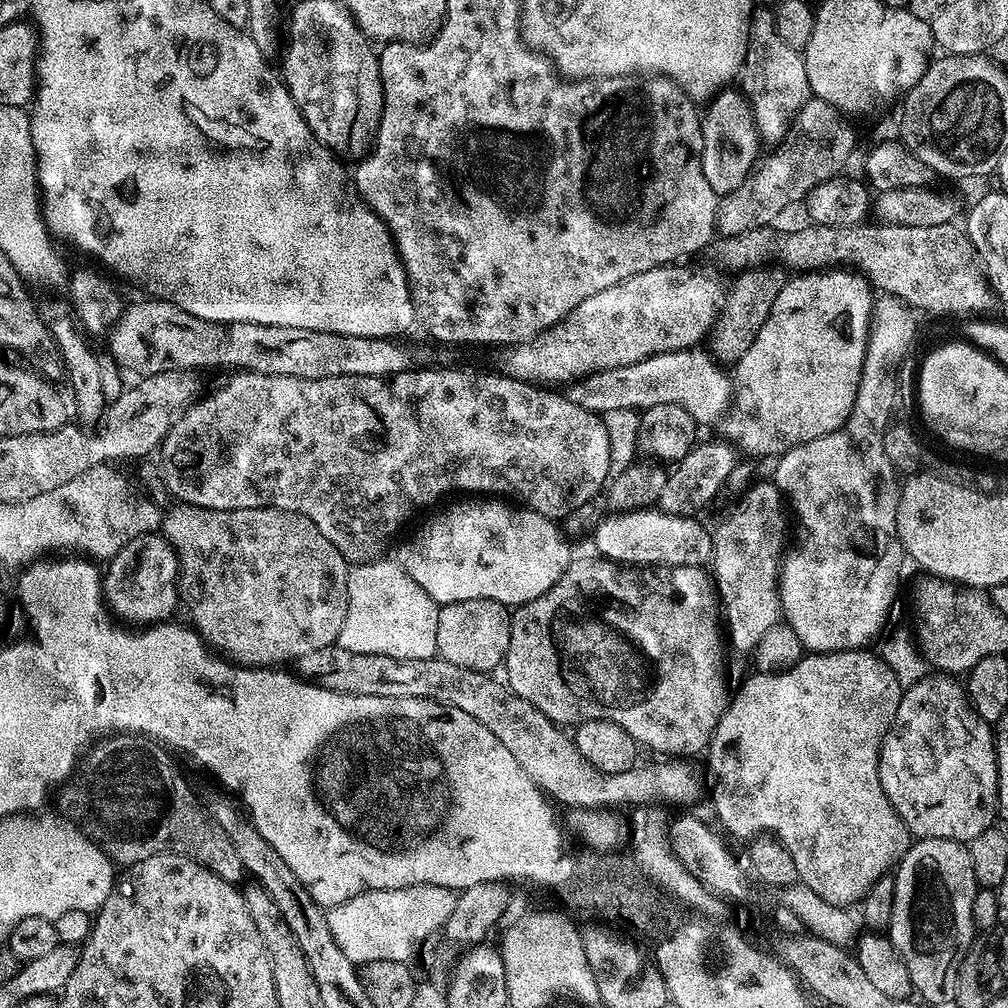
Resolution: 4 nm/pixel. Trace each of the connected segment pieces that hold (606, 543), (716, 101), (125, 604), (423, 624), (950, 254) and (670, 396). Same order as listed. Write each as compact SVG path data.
M641 508L628 512L610 512L593 529L594 544L603 559L612 560L627 567L677 568L678 566L701 567L711 555L712 537L709 529L688 516L672 515L659 508Z
M728 86L707 101L703 109L700 129L702 130L702 170L706 180L717 195L723 196L736 190L751 176L761 155L760 131L752 116L752 107L743 91Z
M162 534L139 536L134 538L134 542L126 542L126 546L122 546L122 550L118 550L118 554L107 561L102 583L109 609L121 621L133 620L136 626L171 621L175 617L172 615L176 607L179 609L182 604L180 559Z
M377 558L367 562L356 562L348 570L348 605L346 622L342 622L339 647L354 654L380 654L398 660L425 660L436 655L438 642L438 614L436 601L422 590L412 578L401 570L395 559Z
M865 222L849 228L831 228L821 224L812 224L800 232L796 241L783 240L775 227L750 230L741 236L731 237L727 241L728 249L724 256L736 270L747 270L772 262L776 255L781 254L785 265L790 264L797 273L814 272L831 266L858 266L859 271L872 285L873 289L889 296L897 296L909 309L920 312L933 312L936 316L944 316L949 312L952 316L968 318L973 314L984 314L991 304L994 304L994 293L988 287L972 243L968 241L967 231L963 227L956 228L955 223L942 226L898 226L887 222Z
M703 347L683 348L673 352L654 354L642 362L634 362L630 366L618 366L614 370L591 372L579 377L567 385L566 395L574 402L574 406L582 406L582 410L590 410L607 414L610 412L636 412L659 404L677 404L696 420L697 425L716 424L727 417L728 409L732 407L734 397L734 380L728 376L723 367L714 359L711 351Z

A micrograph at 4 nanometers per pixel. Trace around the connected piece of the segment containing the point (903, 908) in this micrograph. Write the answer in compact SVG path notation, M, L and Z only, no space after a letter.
M917 839L908 852L894 868L894 892L892 894L892 913L888 918L886 935L893 946L898 950L902 962L906 962L906 970L910 974L910 982L915 994L921 996L928 1004L949 1004L954 1001L954 982L958 978L958 966L960 960L966 954L966 950L972 945L974 925L972 923L972 907L978 891L978 885L974 878L974 865L970 863L970 854L967 847L959 840L921 840Z

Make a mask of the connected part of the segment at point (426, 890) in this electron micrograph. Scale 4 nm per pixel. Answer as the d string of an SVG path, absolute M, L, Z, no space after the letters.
M433 884L363 892L327 909L330 934L334 934L334 942L342 946L342 954L357 966L383 960L408 964L416 948L443 929L446 918L450 918L450 910L454 910L456 898L453 889Z

